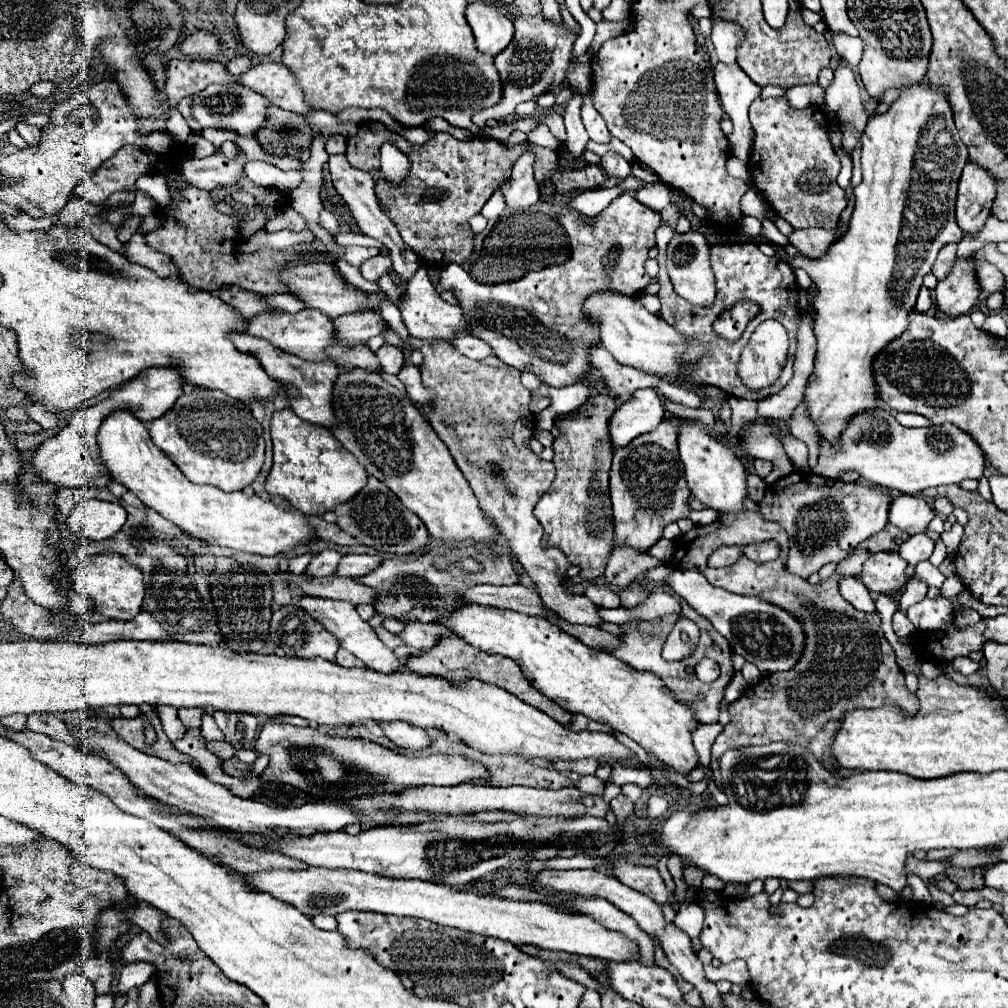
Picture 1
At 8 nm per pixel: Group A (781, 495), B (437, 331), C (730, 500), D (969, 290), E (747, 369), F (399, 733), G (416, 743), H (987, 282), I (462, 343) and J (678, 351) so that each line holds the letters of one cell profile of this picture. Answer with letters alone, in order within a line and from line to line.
A
B
C
D
E
F G
H
I
J

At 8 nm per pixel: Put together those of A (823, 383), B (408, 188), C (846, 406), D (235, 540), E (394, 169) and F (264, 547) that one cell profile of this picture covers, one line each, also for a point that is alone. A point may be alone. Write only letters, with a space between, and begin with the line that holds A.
A C
B
D F
E

